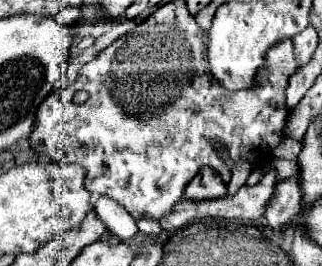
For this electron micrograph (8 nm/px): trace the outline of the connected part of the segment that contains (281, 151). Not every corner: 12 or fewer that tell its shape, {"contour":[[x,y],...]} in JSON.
{"contour":[[284,137],[274,157],[296,159],[302,143]]}

